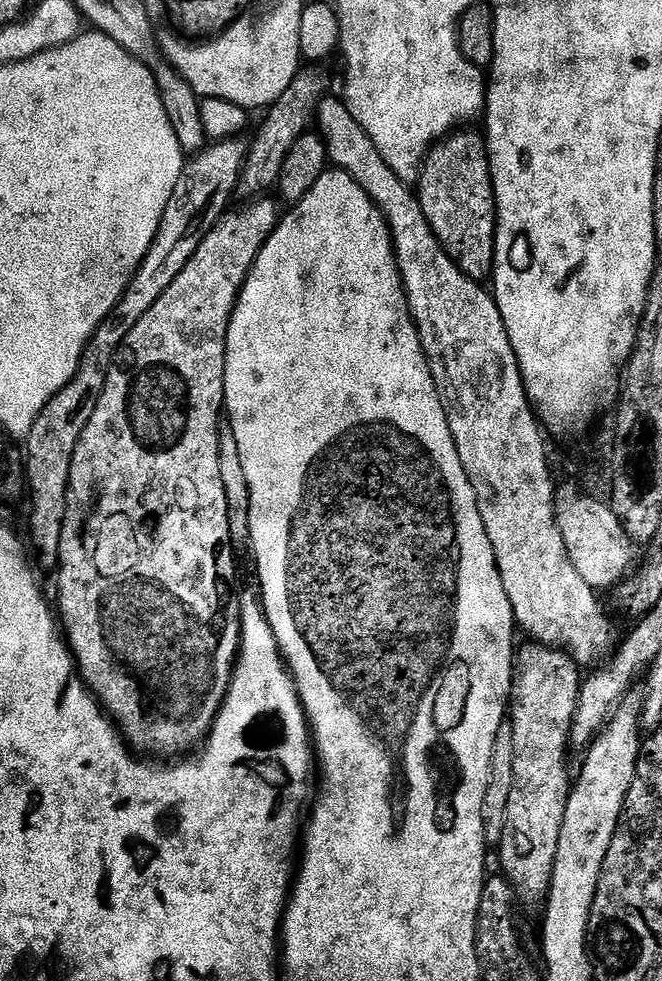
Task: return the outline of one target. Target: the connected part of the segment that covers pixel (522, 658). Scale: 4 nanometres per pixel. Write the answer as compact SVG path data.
M528 642L524 649L517 651L514 656L512 669L512 694L510 697L510 723L512 725L512 741L514 742L514 784L510 790L510 802L506 802L506 830L498 845L500 851L500 868L505 880L512 885L515 895L524 904L539 909L547 901L548 891L552 885L554 874L554 858L558 858L558 834L562 834L562 818L566 818L566 802L570 791L570 776L568 780L568 752L570 753L570 737L572 735L572 719L576 713L576 703L580 697L582 683L581 669L567 652L558 648L549 648L547 644Z

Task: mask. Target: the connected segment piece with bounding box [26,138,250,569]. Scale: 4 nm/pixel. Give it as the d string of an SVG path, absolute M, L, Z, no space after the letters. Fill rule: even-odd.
M244 138L217 140L201 148L185 163L178 178L178 186L174 186L174 194L170 194L162 226L152 249L148 251L148 257L132 277L132 282L117 304L115 312L92 336L72 381L61 392L54 394L50 402L46 402L42 414L38 414L30 434L26 437L26 488L29 493L32 491L28 528L32 531L34 556L41 569L55 569L59 565L70 462L74 462L74 450L78 446L78 438L82 438L82 430L86 430L90 418L94 418L94 410L98 406L98 398L102 398L110 366L116 361L122 342L128 337L130 330L134 330L138 318L142 318L142 314L146 314L146 310L150 310L150 306L154 306L154 302L162 298L162 294L166 294L174 278L178 278L178 274L186 270L190 258L194 258L204 236L210 234L220 217L229 211L231 204L228 203L231 202L232 195L237 195L240 175L249 149L249 141Z

